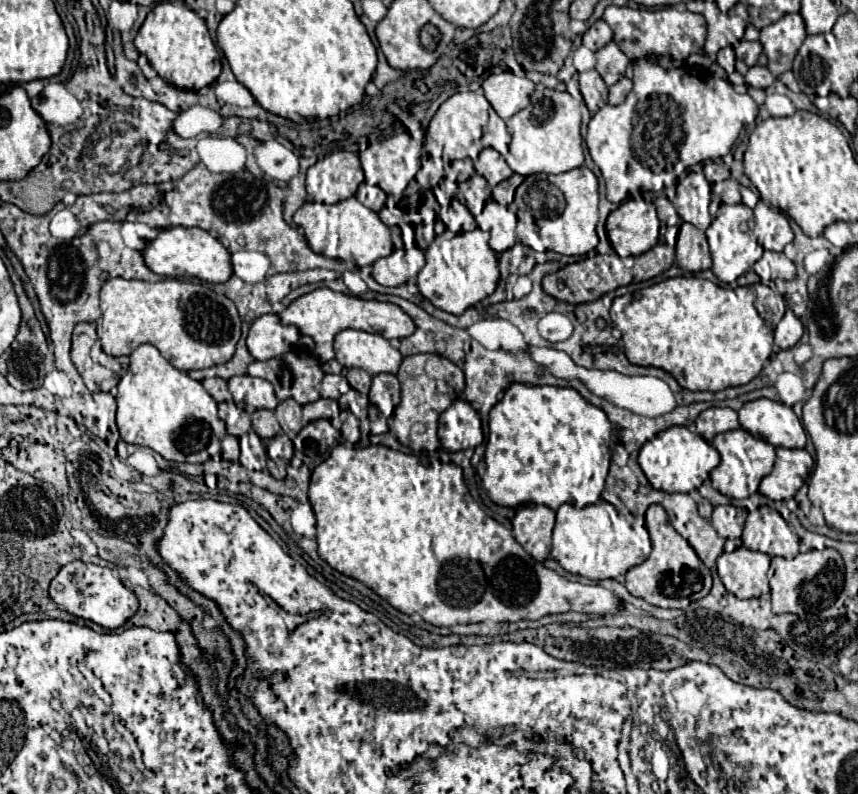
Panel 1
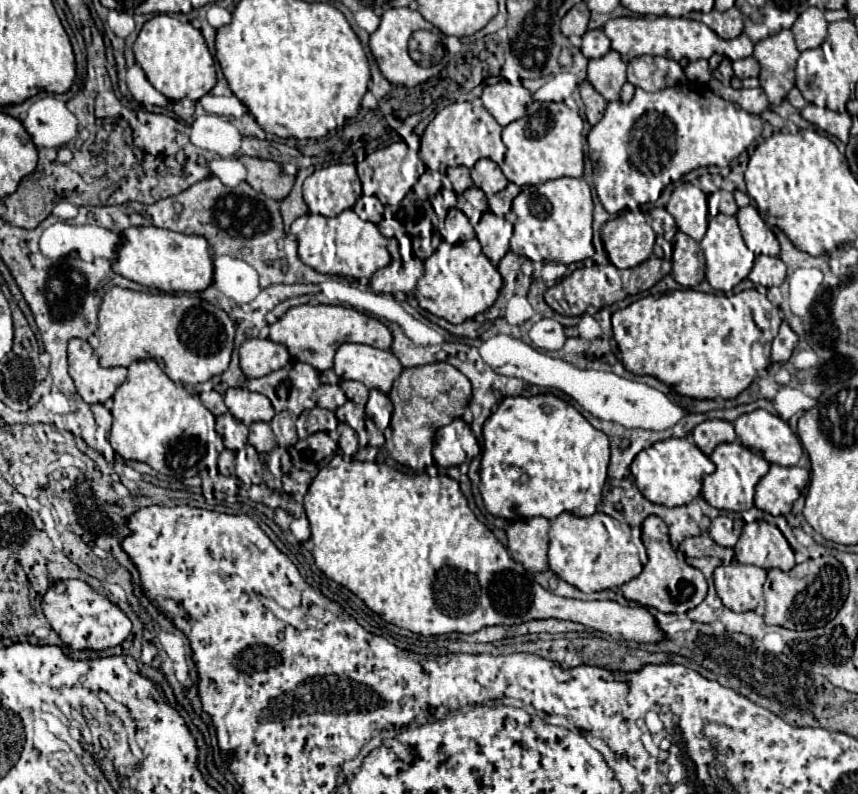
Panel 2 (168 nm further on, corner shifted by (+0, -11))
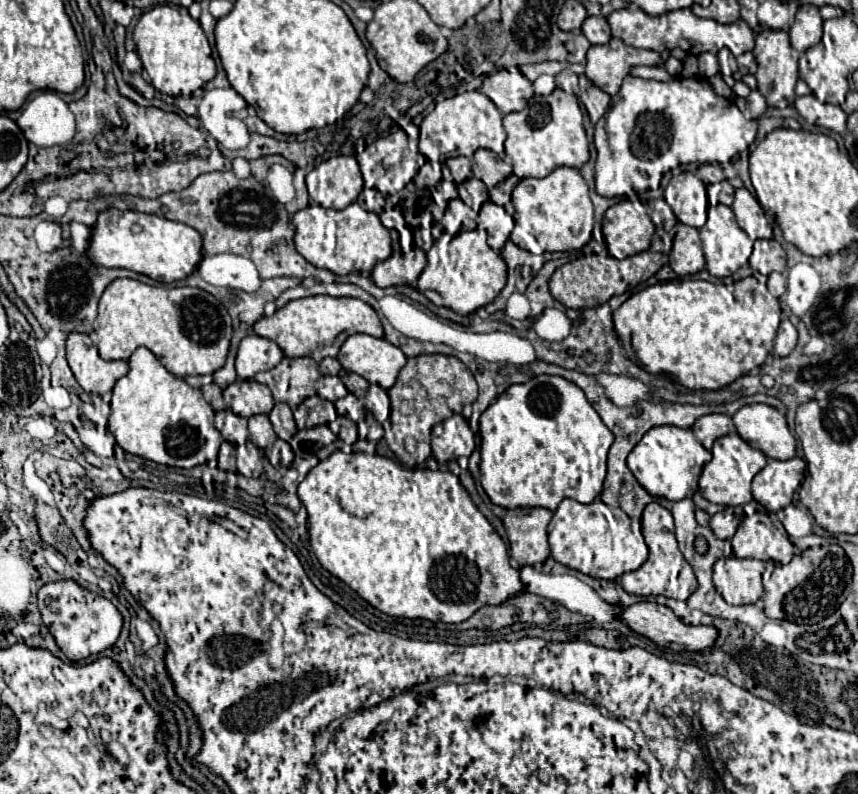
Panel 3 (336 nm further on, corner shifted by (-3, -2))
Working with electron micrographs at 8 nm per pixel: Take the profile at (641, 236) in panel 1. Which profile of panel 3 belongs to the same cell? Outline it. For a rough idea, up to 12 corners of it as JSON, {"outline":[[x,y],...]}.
{"outline":[[639,200],[603,214],[613,258],[649,248],[655,224]]}

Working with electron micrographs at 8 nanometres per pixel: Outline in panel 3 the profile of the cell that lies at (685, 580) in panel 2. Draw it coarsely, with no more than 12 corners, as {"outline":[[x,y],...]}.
{"outline":[[647,504],[649,558],[621,576],[635,596],[687,600],[697,578],[677,548],[671,512]]}

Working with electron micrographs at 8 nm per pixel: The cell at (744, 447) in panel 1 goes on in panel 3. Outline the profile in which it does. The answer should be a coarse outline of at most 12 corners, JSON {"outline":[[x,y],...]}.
{"outline":[[739,434],[717,438],[699,492],[721,506],[753,500],[763,452]]}

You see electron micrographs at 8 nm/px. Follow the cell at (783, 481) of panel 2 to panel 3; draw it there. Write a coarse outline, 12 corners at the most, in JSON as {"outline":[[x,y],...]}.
{"outline":[[803,458],[769,460],[753,478],[753,500],[769,512],[791,504]]}

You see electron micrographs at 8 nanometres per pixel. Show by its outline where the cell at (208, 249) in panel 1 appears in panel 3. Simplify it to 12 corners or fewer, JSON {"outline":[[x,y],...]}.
{"outline":[[97,214],[89,260],[163,284],[203,258],[201,234],[155,214]]}

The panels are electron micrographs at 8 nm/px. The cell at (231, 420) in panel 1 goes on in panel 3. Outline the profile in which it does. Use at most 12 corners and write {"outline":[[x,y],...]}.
{"outline":[[225,410],[219,432],[229,444],[247,442],[247,418]]}

